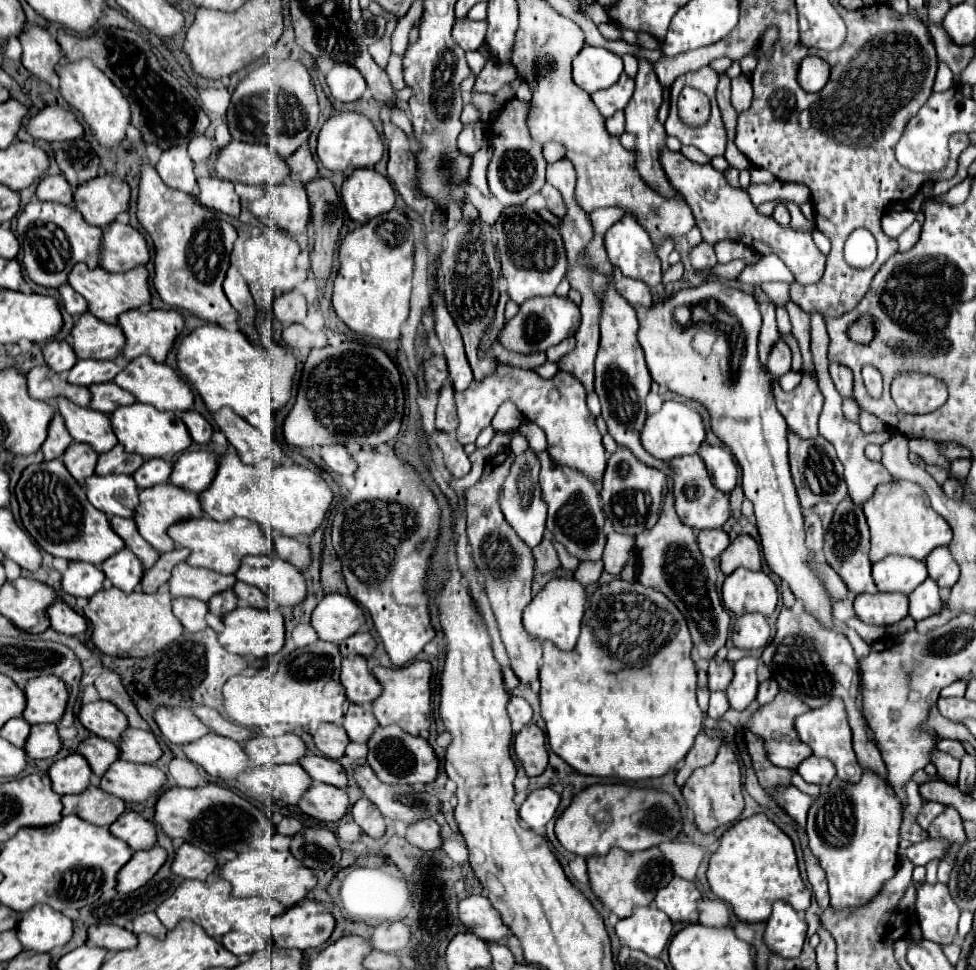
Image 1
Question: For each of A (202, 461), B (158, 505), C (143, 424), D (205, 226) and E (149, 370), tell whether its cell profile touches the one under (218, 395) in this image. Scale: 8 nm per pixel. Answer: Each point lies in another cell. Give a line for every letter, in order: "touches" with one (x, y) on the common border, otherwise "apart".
A: apart
B: apart
C: apart
D: touches (217, 324)
E: touches (186, 381)

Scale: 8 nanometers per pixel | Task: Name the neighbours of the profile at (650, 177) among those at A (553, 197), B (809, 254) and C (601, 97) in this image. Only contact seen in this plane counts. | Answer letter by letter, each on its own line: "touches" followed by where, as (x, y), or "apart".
A: apart
B: touches (664, 171)
C: touches (632, 92)

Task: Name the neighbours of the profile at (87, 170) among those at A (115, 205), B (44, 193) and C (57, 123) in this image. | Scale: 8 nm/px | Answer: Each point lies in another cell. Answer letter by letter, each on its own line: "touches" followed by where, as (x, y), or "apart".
A: touches (87, 181)
B: touches (67, 181)
C: touches (66, 140)

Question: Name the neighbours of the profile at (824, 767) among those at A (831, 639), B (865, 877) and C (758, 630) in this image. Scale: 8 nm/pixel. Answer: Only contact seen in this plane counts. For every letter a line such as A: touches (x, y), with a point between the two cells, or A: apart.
A: apart
B: touches (828, 784)
C: apart

